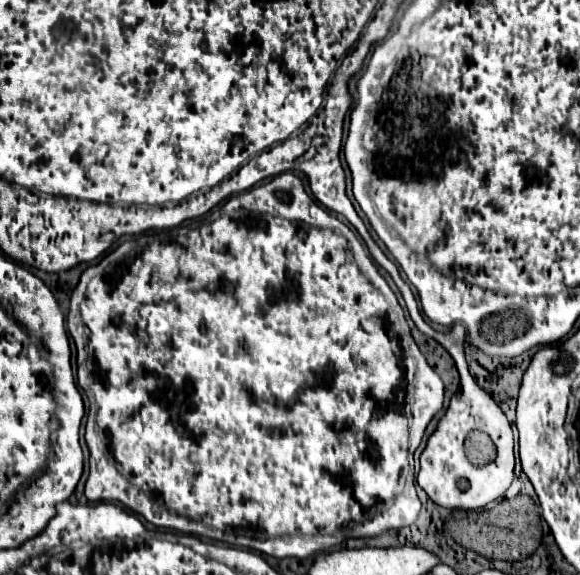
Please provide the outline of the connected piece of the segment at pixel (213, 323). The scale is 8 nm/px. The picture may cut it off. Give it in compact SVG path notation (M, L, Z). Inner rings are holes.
M281 173L269 183L231 197L231 209L235 211L221 211L217 219L205 221L197 227L157 231L121 243L115 251L105 255L99 265L85 269L72 291L67 329L77 345L79 385L93 393L99 407L95 427L87 427L85 433L85 441L91 451L91 473L85 483L87 499L117 501L145 517L155 527L193 533L195 537L207 537L233 547L255 549L277 559L305 559L321 551L329 551L333 545L339 545L351 537L375 537L389 529L411 525L419 515L421 501L417 496L415 479L407 479L407 455L414 454L425 435L427 423L443 407L443 381L427 365L411 337L395 293L377 271L377 265L369 253L363 251L363 245L357 241L355 233L333 214L315 205L297 175ZM177 515L199 523L177 523Z

